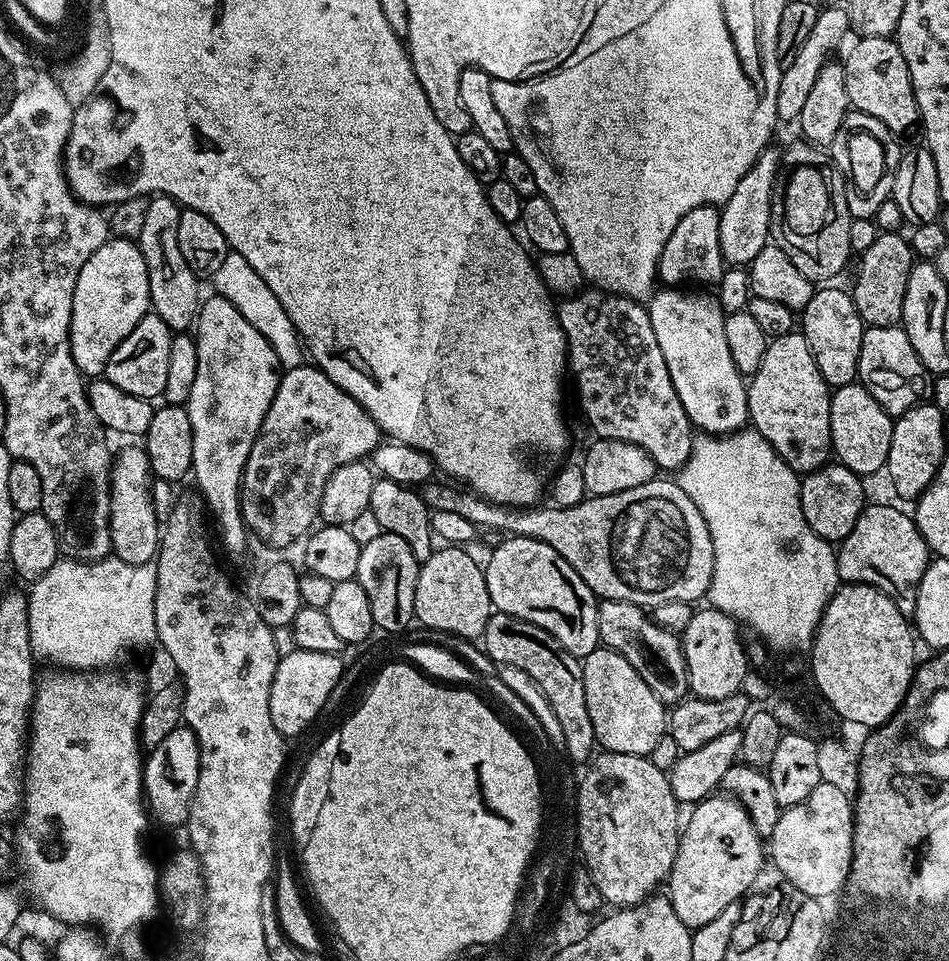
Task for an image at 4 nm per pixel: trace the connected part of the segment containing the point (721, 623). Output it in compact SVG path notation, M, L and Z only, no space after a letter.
M700 607L693 611L690 622L680 636L684 665L688 671L688 687L697 700L730 698L743 689L744 679L750 674L748 650L745 641L740 641L741 629L737 621L717 608Z

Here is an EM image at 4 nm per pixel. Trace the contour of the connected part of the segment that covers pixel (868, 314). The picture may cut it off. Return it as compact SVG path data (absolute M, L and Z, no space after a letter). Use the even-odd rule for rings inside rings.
M880 232L860 256L856 281L850 285L850 291L854 306L858 306L858 314L869 328L900 324L902 302L906 302L906 282L914 263L912 245L902 237L900 232Z

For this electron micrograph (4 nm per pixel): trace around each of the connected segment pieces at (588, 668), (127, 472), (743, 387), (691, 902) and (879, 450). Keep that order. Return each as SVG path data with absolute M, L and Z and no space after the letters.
M603 646L594 649L582 660L582 686L586 686L586 710L590 714L590 722L594 726L596 743L605 752L618 754L634 754L651 757L654 746L658 746L658 738L666 734L666 706L646 686L646 681L622 654Z
M143 447L124 448L112 461L112 501L110 502L110 534L112 551L123 562L142 564L155 561L160 551L161 521L156 521L152 505L154 477L148 466L148 453Z
M664 286L647 301L646 307L650 314L650 326L654 326L654 334L658 338L658 347L666 358L666 370L670 370L670 382L674 382L674 390L693 429L704 434L722 436L730 432L739 432L749 423L748 386L738 366L734 366L730 346L726 346L725 313L720 310L720 301L715 295L708 293L707 296L704 292L707 291Z
M713 794L700 801L689 812L692 813L689 816L687 813L683 821L678 854L666 881L666 895L674 906L674 914L682 918L688 929L695 930L718 918L718 914L722 914L722 910L726 910L730 902L743 901L753 891L752 883L759 878L760 871L764 868L764 860L766 864L766 848L765 845L764 848L760 845L763 844L762 837L758 830L754 830L750 814L746 814L744 807L727 794Z
M857 382L847 384L832 392L830 402L830 434L832 435L832 452L835 459L854 470L862 478L869 478L876 471L883 469L890 454L890 438L894 420L866 390Z

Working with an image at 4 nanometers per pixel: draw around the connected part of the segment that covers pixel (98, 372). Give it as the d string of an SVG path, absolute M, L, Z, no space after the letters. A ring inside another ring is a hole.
M109 238L105 244L98 246L94 254L90 254L90 262L82 266L78 274L78 282L74 286L72 299L72 317L70 318L70 354L78 366L78 370L86 378L104 376L104 367L110 362L110 354L118 350L118 346L142 322L142 318L150 312L150 282L146 270L146 258L140 253L140 245L135 240Z

